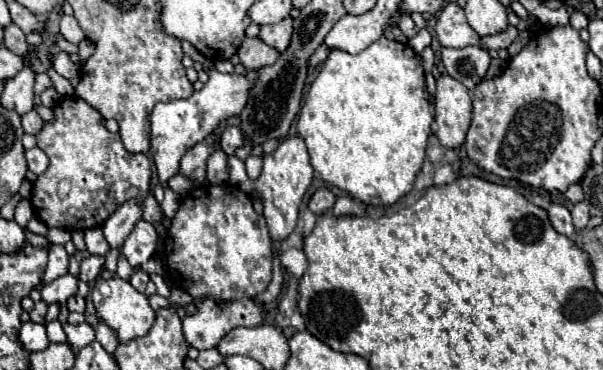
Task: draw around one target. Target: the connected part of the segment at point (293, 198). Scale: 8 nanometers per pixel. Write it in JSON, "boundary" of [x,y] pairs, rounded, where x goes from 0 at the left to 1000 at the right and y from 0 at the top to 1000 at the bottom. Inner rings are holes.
{"boundary":[[[474,370],[464,381],[461,403],[448,419],[438,419],[438,457],[431,468],[431,478],[416,486],[406,462],[406,443],[390,419],[378,424],[380,489],[398,514],[415,522],[420,514],[431,522],[434,532],[434,554],[438,554],[438,592],[444,608],[444,624],[451,635],[451,646],[458,651],[471,651],[478,646],[478,635],[488,624],[491,597],[494,597],[494,559],[501,549],[501,532],[507,522],[507,511],[517,495],[517,473],[521,457],[514,446],[511,430],[511,408],[507,392],[498,370]]]}

